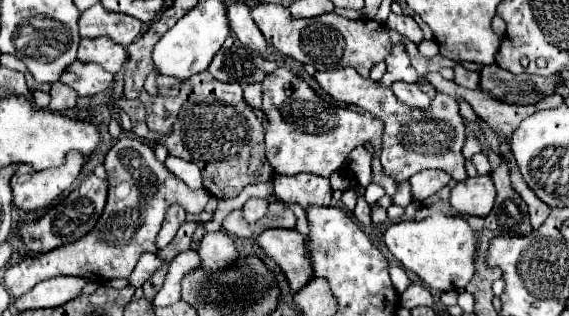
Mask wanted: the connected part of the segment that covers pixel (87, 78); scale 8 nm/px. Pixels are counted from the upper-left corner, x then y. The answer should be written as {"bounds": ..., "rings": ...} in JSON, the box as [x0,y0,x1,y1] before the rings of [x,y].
{"bounds":[59,59,113,97],"rings":[[[75,59],[63,71],[59,81],[73,87],[79,97],[87,97],[87,95],[97,95],[105,91],[111,85],[113,75],[95,63],[81,63],[79,59]]]}

